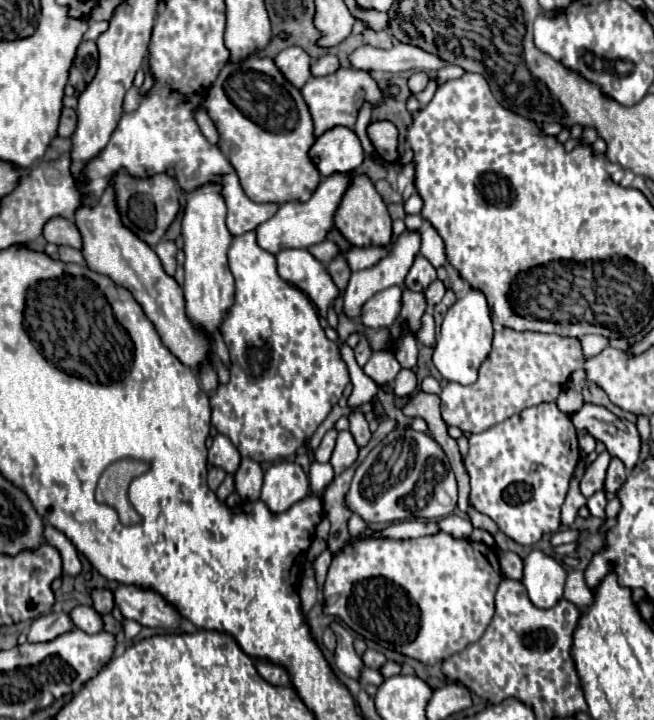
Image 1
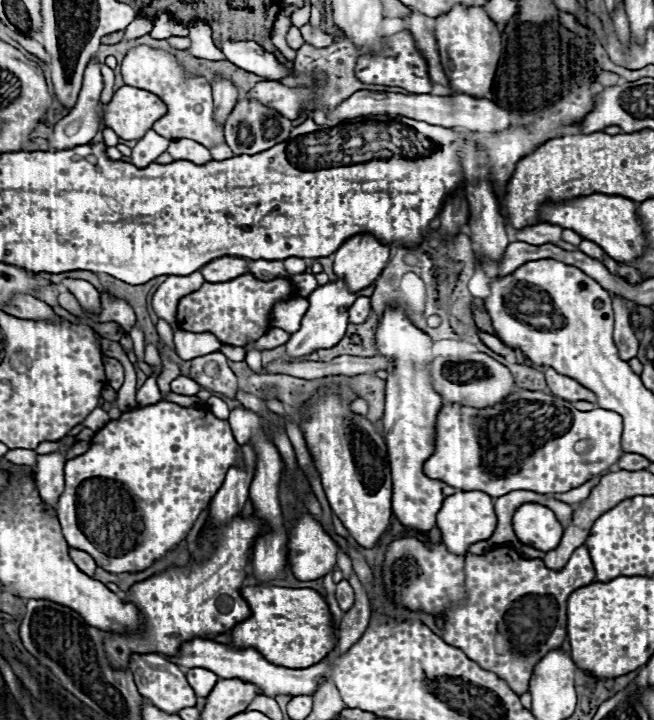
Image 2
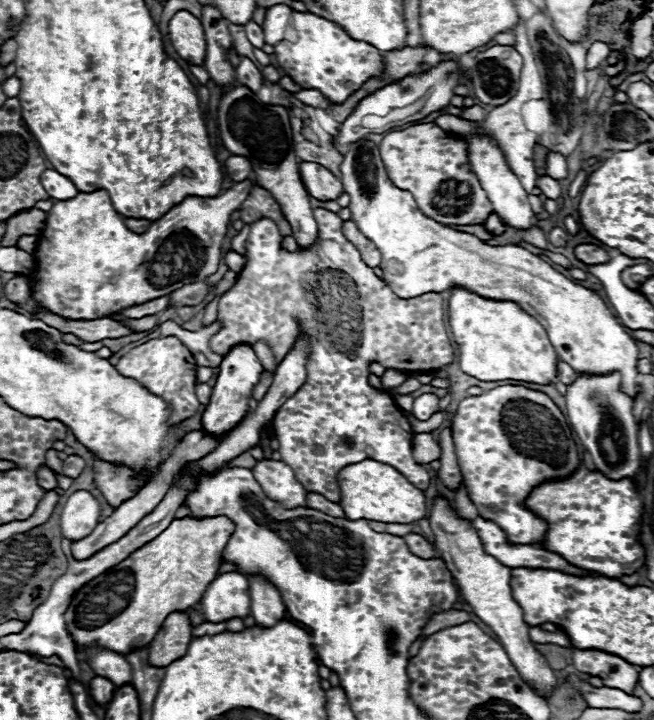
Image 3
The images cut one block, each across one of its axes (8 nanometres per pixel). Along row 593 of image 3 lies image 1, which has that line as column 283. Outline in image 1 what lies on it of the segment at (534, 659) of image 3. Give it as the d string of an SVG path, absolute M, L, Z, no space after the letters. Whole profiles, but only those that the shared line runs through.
M296 462L272 464L264 474L260 500L272 512L284 512L308 494L308 476Z

